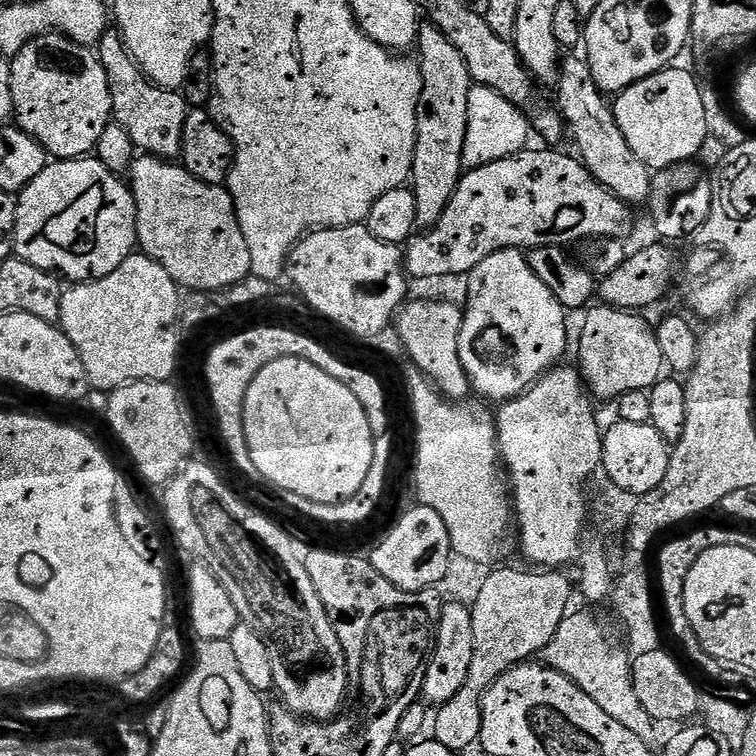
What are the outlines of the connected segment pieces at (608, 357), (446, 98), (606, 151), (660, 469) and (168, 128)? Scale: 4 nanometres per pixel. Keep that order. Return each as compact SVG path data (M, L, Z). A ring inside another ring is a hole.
M605 304L591 307L585 315L578 342L578 367L589 393L595 399L610 402L630 390L647 391L661 379L662 370L666 368L661 346L653 325L640 317L643 315Z
M421 23L419 48L422 98L418 102L418 134L410 187L418 202L417 225L431 226L442 218L442 210L446 210L450 198L454 198L454 190L465 171L462 150L466 142L467 111L473 83L470 70L466 70L466 58L458 54L454 42L450 42L450 38L446 38L446 34L442 34L435 24Z
M576 54L565 55L560 66L560 83L554 92L558 111L564 118L571 139L572 136L576 139L575 151L588 173L625 204L647 205L648 196L652 193L653 173L644 165L642 158L638 158L638 154L630 150L630 142L622 138L622 130L618 130L613 105L604 101L607 100L605 93L601 92L594 82L594 74L587 59L580 57L579 60Z
M617 419L609 428L607 425L603 429L602 435L604 442L600 453L607 481L613 489L620 489L633 498L639 498L654 490L654 486L658 486L662 478L666 478L673 449L669 440L662 438L654 425Z
M109 30L104 33L98 45L98 55L102 62L102 70L106 70L106 82L110 82L112 119L122 126L122 130L126 130L126 134L130 134L133 149L149 156L159 156L161 160L175 161L182 150L182 130L186 126L186 118L190 111L183 95L179 91L160 88L154 84L124 49L124 38L119 31Z

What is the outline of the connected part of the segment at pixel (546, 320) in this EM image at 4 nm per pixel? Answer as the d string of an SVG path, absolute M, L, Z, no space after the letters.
M507 248L490 254L486 262L478 262L478 266L468 273L466 283L468 301L462 304L464 317L458 338L458 354L468 375L471 391L495 402L515 400L563 361L560 359L568 348L569 313L562 302L550 294L542 278L534 274L527 255L519 248Z

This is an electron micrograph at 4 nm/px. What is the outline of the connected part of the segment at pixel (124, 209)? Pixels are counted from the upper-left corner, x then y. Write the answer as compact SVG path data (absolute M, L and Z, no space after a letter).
M56 160L49 162L34 178L34 182L18 193L16 201L16 233L12 239L15 255L21 256L38 270L54 272L68 282L97 280L122 266L137 247L136 203L131 187L124 184L117 173L112 172L101 160Z

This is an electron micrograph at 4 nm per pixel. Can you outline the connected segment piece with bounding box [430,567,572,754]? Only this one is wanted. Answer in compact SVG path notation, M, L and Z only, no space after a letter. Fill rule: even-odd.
M497 567L488 572L486 580L482 584L482 591L471 605L472 623L474 627L474 658L470 662L470 671L462 690L454 694L445 704L435 709L436 721L431 721L430 732L436 741L457 754L464 754L471 744L475 745L480 738L482 730L481 702L488 688L502 673L506 673L512 667L529 661L534 654L539 655L552 640L558 626L568 615L568 604L572 598L572 582L562 570L544 570L542 574L532 574L514 568Z

